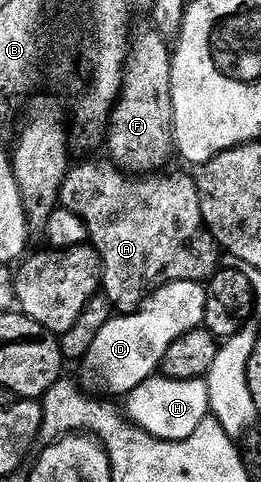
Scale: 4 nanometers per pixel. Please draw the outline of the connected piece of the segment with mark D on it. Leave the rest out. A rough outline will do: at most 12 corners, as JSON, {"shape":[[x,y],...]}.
{"shape":[[167,281],[111,316],[81,358],[126,395],[202,326],[206,288]]}

